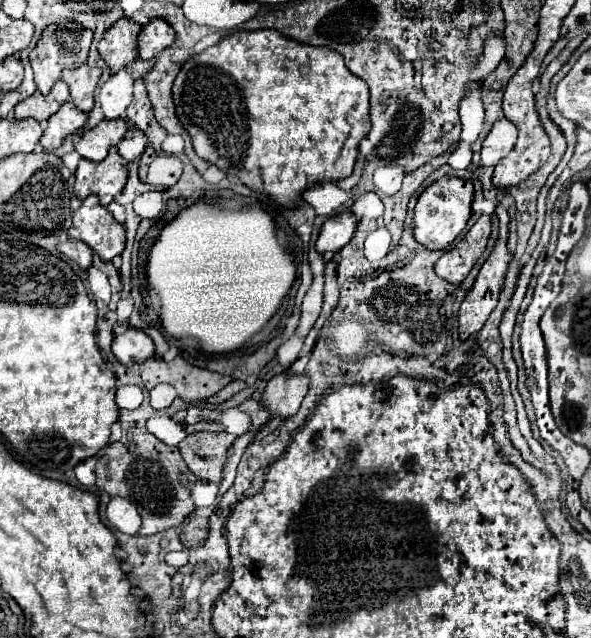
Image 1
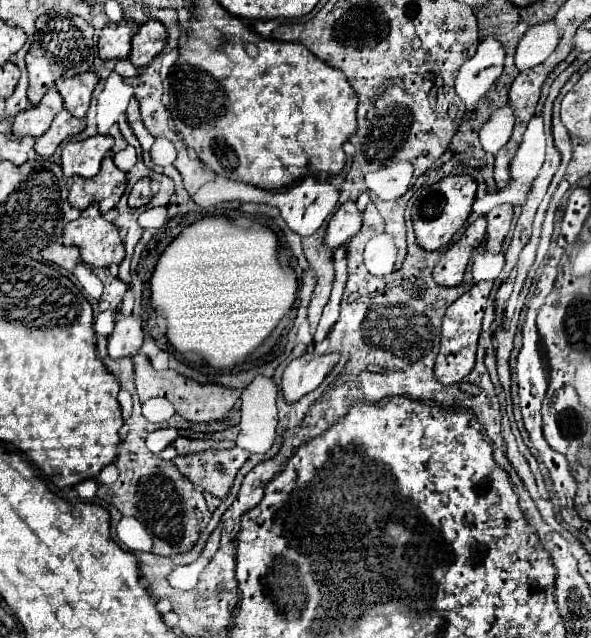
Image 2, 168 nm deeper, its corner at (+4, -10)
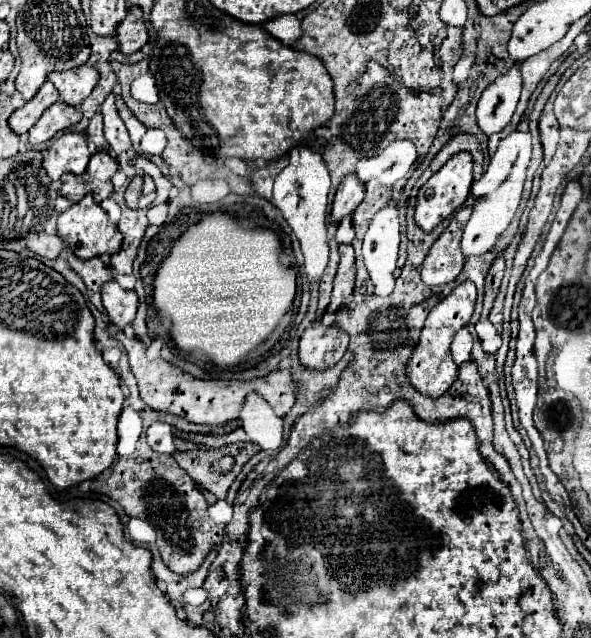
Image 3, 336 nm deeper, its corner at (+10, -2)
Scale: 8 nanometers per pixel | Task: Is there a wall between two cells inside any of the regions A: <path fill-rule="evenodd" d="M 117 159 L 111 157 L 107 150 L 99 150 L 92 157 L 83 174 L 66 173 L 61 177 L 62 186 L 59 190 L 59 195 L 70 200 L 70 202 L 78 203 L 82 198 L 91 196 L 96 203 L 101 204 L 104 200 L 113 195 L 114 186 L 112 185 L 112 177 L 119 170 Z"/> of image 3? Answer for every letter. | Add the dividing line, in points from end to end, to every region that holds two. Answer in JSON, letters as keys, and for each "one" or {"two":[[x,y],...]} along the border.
{"A":"one"}

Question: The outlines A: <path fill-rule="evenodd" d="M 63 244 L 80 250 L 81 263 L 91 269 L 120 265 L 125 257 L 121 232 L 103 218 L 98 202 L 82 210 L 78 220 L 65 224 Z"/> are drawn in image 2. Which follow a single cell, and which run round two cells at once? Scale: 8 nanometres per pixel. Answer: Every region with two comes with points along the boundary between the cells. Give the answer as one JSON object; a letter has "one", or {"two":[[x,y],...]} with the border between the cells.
{"A":"one"}

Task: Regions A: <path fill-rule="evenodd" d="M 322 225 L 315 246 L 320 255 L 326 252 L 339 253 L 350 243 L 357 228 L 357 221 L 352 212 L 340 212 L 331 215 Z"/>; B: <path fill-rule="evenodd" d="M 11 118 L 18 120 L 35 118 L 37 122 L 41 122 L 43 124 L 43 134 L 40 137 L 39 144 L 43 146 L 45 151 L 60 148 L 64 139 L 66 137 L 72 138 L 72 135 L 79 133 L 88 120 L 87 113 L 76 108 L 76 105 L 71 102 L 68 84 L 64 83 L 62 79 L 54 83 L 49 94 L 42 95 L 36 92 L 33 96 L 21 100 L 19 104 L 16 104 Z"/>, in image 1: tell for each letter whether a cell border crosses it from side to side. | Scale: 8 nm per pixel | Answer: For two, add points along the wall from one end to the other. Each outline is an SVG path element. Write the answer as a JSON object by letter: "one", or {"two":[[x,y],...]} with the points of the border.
{"A":"one","B":{"two":[[70,100],[68,99],[52,113],[43,124]]}}

